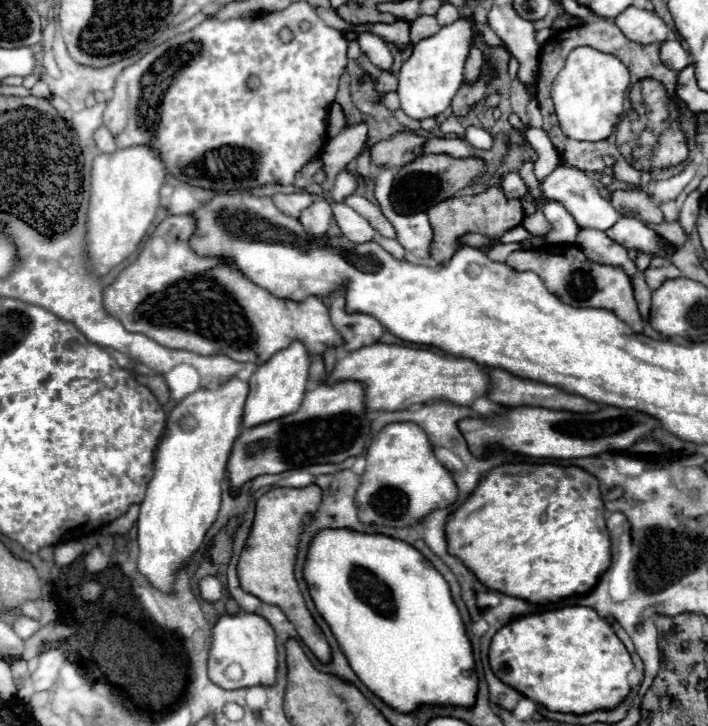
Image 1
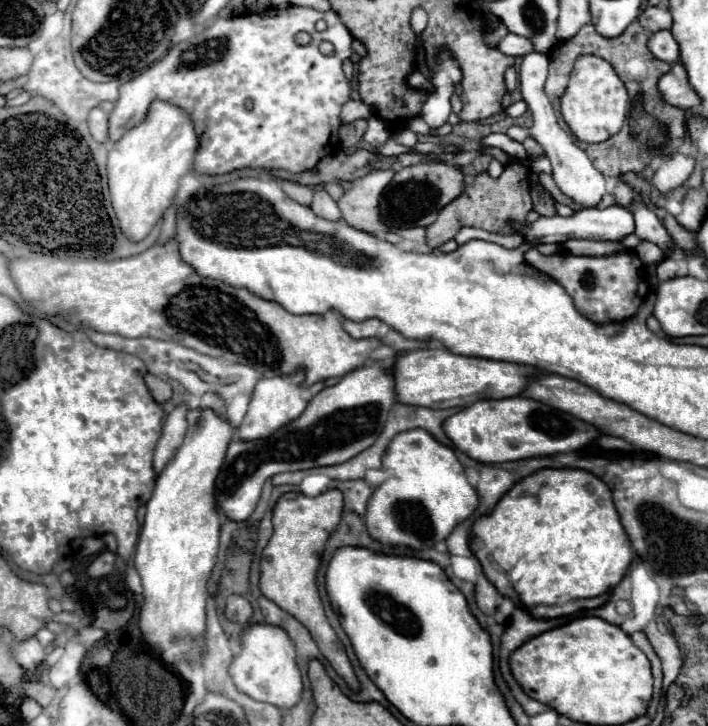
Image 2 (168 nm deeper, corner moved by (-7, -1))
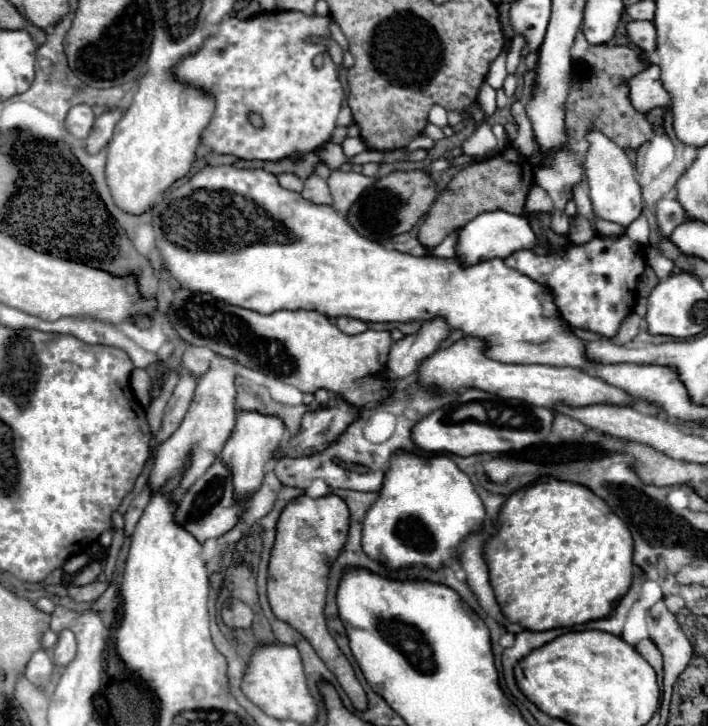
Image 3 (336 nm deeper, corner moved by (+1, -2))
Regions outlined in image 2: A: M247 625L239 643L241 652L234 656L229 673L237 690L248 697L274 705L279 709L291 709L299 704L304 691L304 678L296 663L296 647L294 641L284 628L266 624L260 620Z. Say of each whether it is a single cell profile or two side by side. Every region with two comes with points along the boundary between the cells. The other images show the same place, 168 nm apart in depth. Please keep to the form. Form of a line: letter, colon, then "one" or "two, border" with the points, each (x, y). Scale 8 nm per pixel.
A: one

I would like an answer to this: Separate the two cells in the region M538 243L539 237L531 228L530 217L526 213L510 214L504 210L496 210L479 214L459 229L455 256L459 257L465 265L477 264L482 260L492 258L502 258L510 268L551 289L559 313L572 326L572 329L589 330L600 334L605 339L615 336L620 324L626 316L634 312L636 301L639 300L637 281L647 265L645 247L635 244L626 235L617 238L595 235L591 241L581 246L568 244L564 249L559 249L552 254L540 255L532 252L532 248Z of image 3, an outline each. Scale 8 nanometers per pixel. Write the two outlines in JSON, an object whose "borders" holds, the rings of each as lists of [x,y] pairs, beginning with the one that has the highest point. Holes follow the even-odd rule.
{"borders":[[[[504,210],[479,214],[459,229],[456,257],[465,265],[473,265],[482,260],[502,258],[505,260],[519,250],[532,250],[539,243],[537,233],[531,228],[530,217],[526,213],[510,214]]],[[[595,235],[591,241],[581,246],[568,244],[564,249],[545,255],[535,254],[532,250],[519,250],[506,258],[505,264],[535,282],[548,286],[553,292],[559,313],[572,329],[589,330],[605,339],[615,336],[626,316],[634,312],[636,301],[639,300],[637,281],[647,265],[645,247],[635,244],[626,235],[617,238]]]]}

